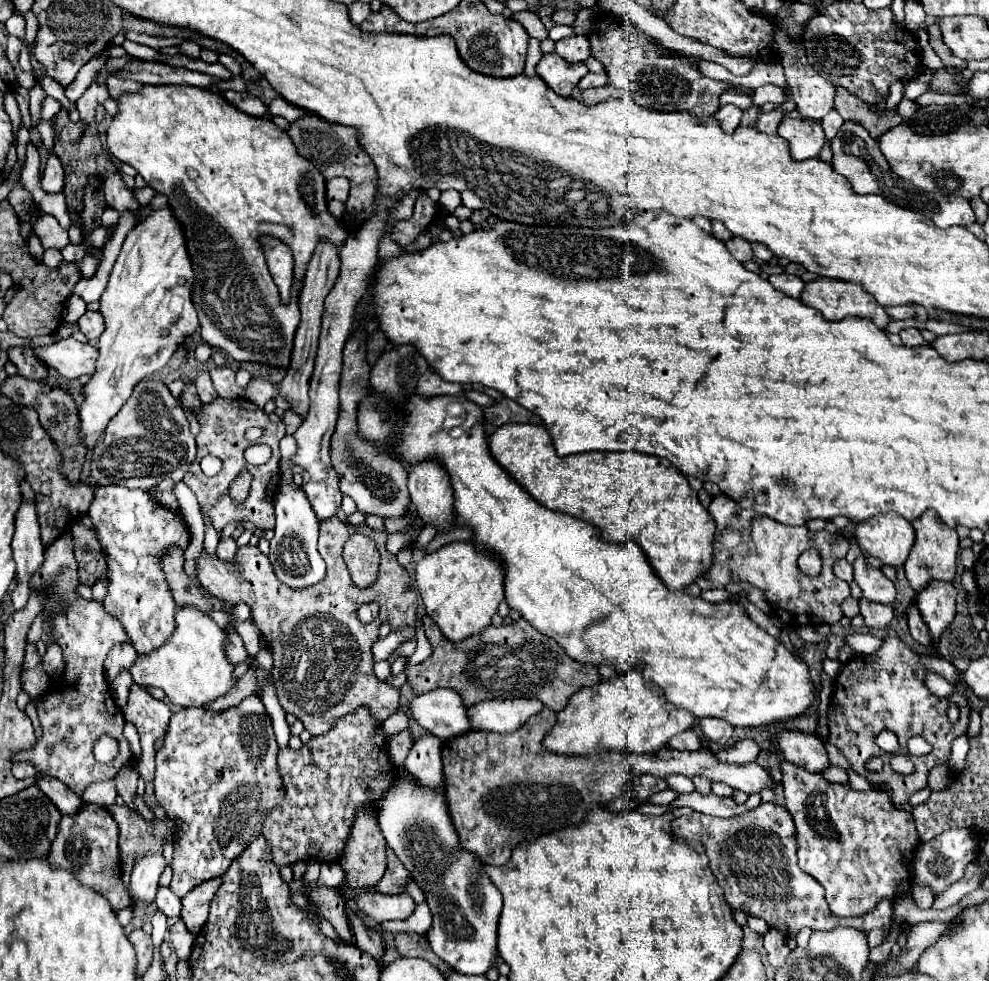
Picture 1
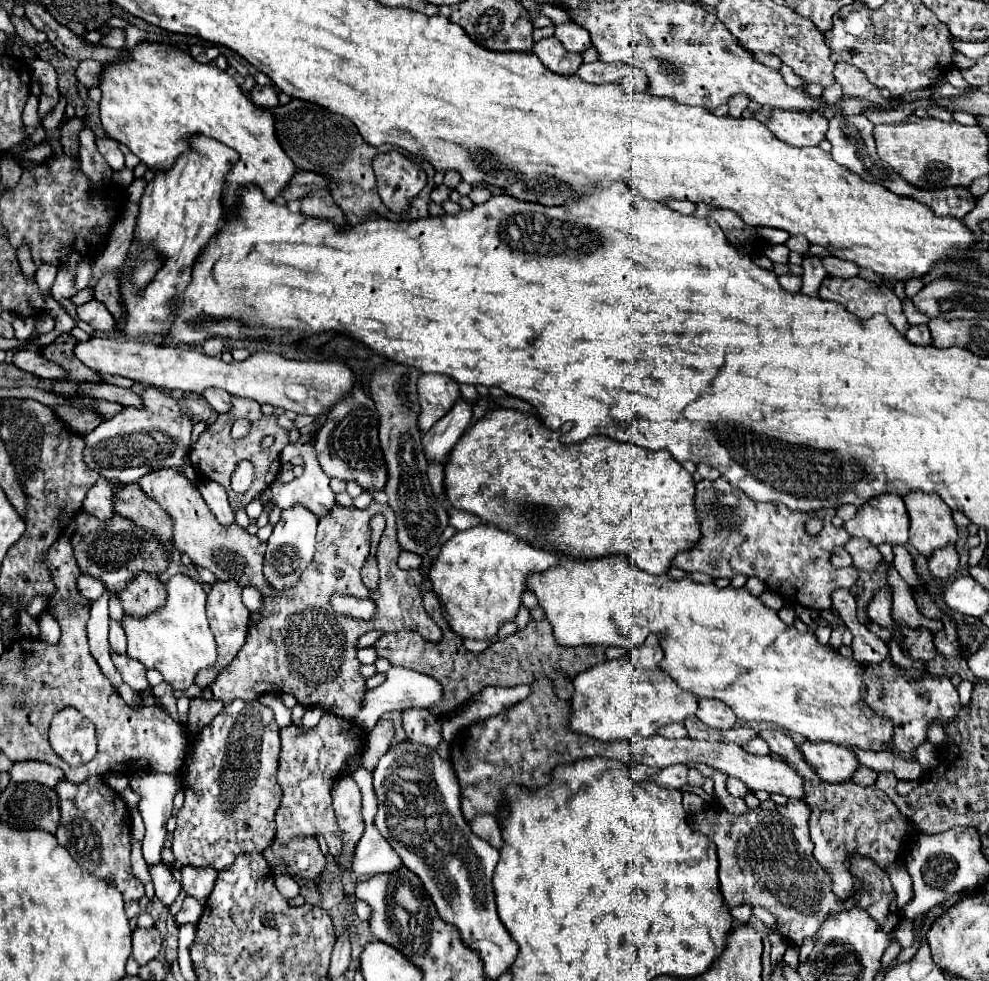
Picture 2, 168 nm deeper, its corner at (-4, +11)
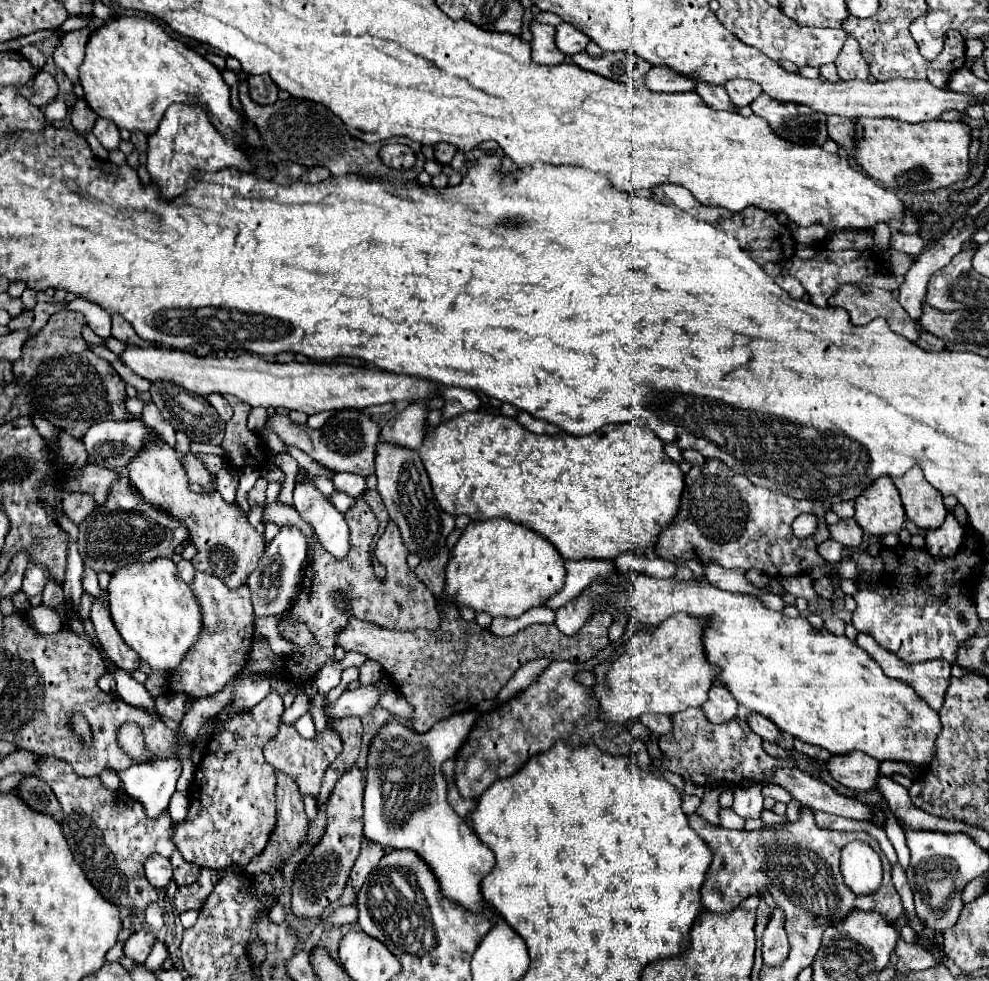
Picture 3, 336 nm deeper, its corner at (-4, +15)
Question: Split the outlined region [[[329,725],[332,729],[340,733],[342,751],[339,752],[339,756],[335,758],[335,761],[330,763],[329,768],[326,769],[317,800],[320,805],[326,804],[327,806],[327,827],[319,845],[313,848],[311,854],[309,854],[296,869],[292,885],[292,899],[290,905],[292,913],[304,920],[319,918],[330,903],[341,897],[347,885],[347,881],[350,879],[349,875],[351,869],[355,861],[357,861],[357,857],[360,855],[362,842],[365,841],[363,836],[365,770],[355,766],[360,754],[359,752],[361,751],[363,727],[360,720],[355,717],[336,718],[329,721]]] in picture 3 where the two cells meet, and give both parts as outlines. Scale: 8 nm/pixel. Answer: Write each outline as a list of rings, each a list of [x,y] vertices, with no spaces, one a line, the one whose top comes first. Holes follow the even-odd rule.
[[[336,718],[329,721],[329,725],[340,733],[342,751],[339,752],[339,756],[335,758],[333,763],[330,763],[329,768],[324,773],[317,800],[320,805],[326,804],[333,786],[343,776],[343,773],[355,766],[362,745],[363,727],[358,718]]]
[[[351,767],[337,780],[326,802],[327,827],[319,845],[298,866],[292,885],[292,913],[304,920],[319,918],[330,903],[344,892],[349,875],[364,842],[363,804],[365,770]]]

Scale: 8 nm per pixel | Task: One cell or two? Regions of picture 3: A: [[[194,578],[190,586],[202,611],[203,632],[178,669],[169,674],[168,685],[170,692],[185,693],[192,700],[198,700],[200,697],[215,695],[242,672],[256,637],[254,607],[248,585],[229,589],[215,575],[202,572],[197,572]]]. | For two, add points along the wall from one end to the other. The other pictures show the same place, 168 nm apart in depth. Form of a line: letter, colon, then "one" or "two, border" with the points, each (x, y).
A: one

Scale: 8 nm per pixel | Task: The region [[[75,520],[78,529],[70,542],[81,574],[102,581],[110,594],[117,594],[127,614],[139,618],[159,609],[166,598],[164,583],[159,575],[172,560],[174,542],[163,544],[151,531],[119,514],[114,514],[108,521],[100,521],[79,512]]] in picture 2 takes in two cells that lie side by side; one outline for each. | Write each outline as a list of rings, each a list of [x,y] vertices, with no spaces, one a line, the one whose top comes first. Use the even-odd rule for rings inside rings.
[[[79,512],[75,520],[78,522],[78,529],[70,542],[79,570],[81,574],[91,575],[102,581],[110,594],[125,590],[139,574],[159,577],[172,560],[174,542],[163,544],[151,531],[136,525],[127,517],[114,514],[108,521],[100,521]]]
[[[139,574],[117,595],[124,611],[138,618],[159,609],[166,598],[163,581],[159,577],[144,574]]]

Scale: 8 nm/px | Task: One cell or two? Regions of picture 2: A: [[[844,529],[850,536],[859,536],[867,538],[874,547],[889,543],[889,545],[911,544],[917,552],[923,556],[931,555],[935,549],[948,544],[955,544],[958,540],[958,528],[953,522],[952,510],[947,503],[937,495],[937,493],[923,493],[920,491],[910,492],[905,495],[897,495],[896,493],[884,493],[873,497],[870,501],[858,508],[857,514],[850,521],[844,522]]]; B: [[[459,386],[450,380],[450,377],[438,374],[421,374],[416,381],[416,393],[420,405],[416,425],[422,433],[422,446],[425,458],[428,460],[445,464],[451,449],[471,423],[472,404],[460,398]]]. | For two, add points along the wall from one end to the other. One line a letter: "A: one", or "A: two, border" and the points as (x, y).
A: two, border (902, 496), (901, 498), (908, 515), (908, 543)
B: two, border (459, 398), (442, 417), (422, 434)

